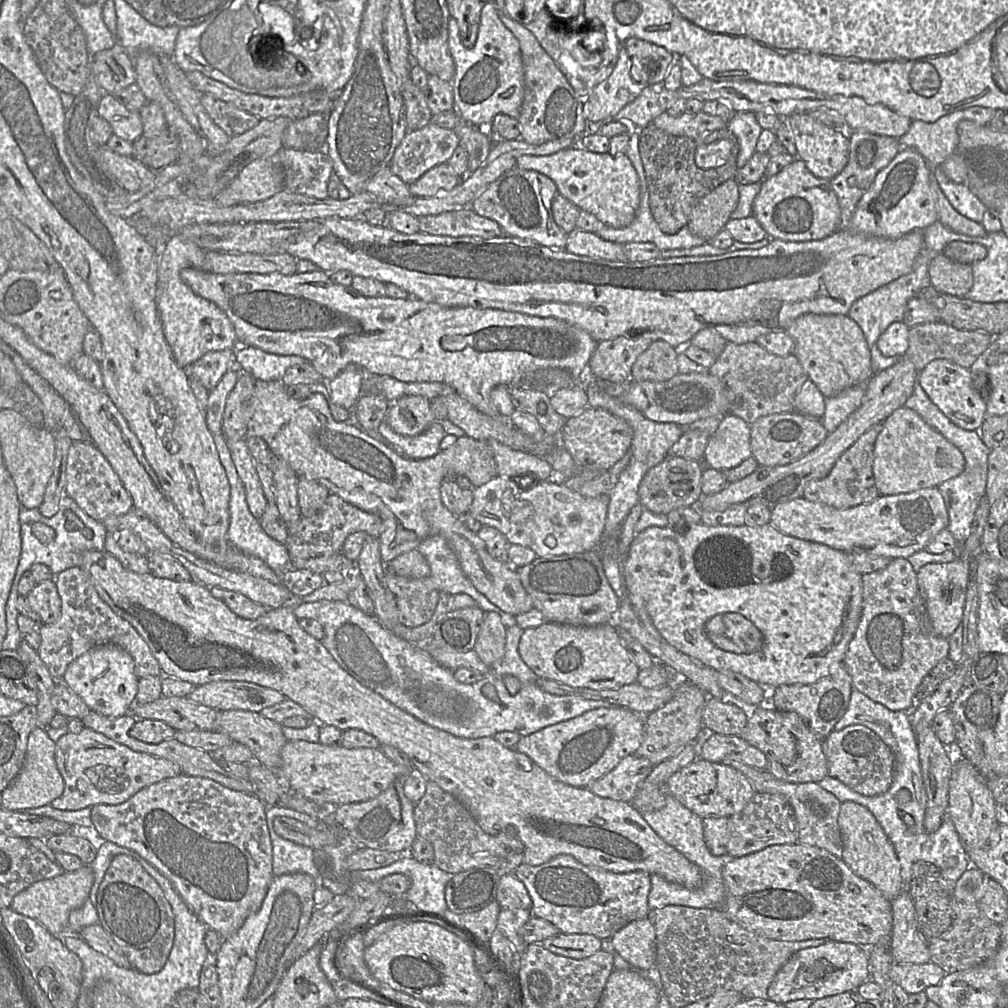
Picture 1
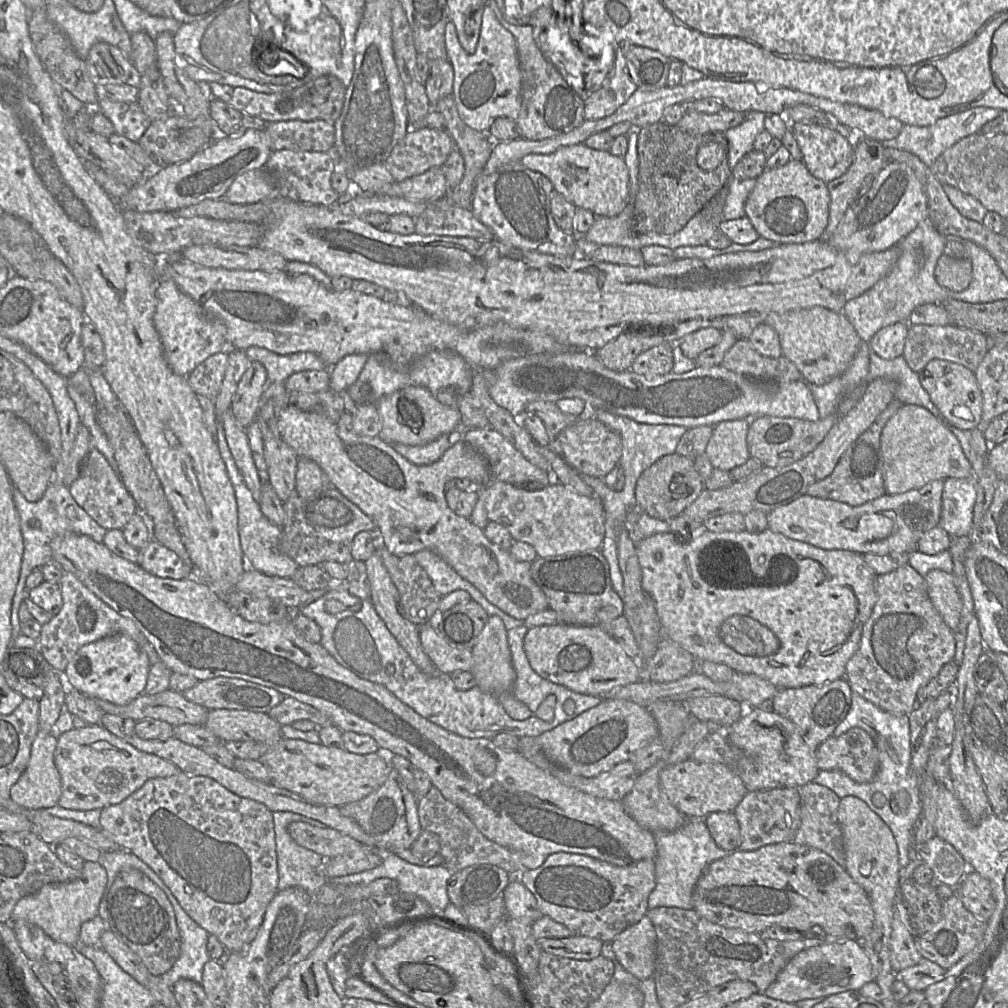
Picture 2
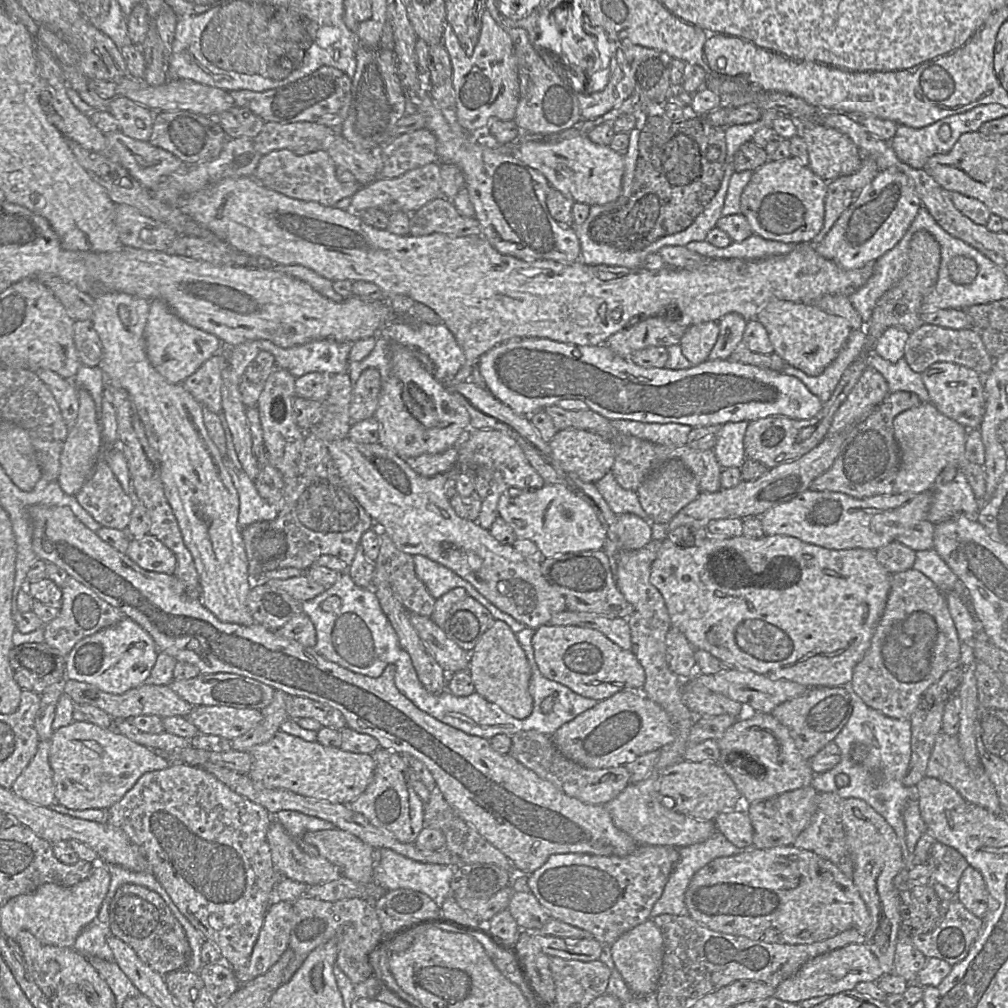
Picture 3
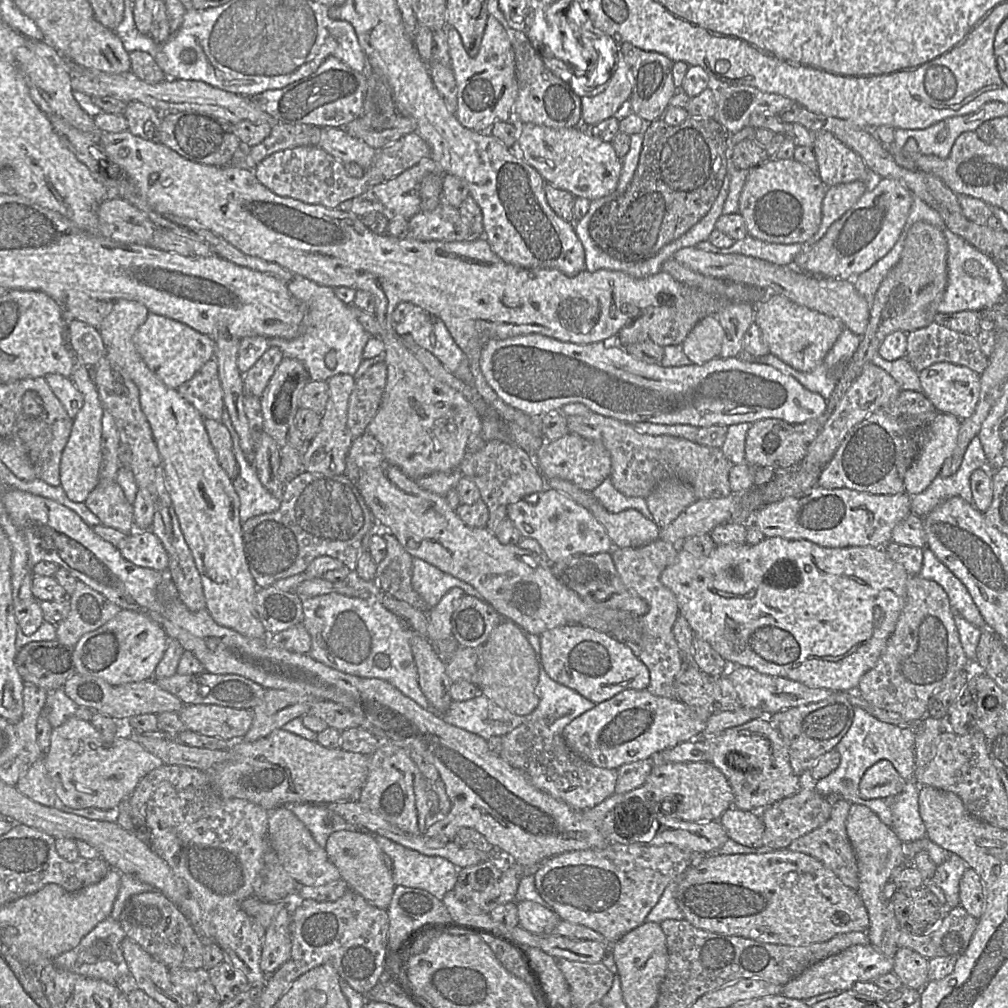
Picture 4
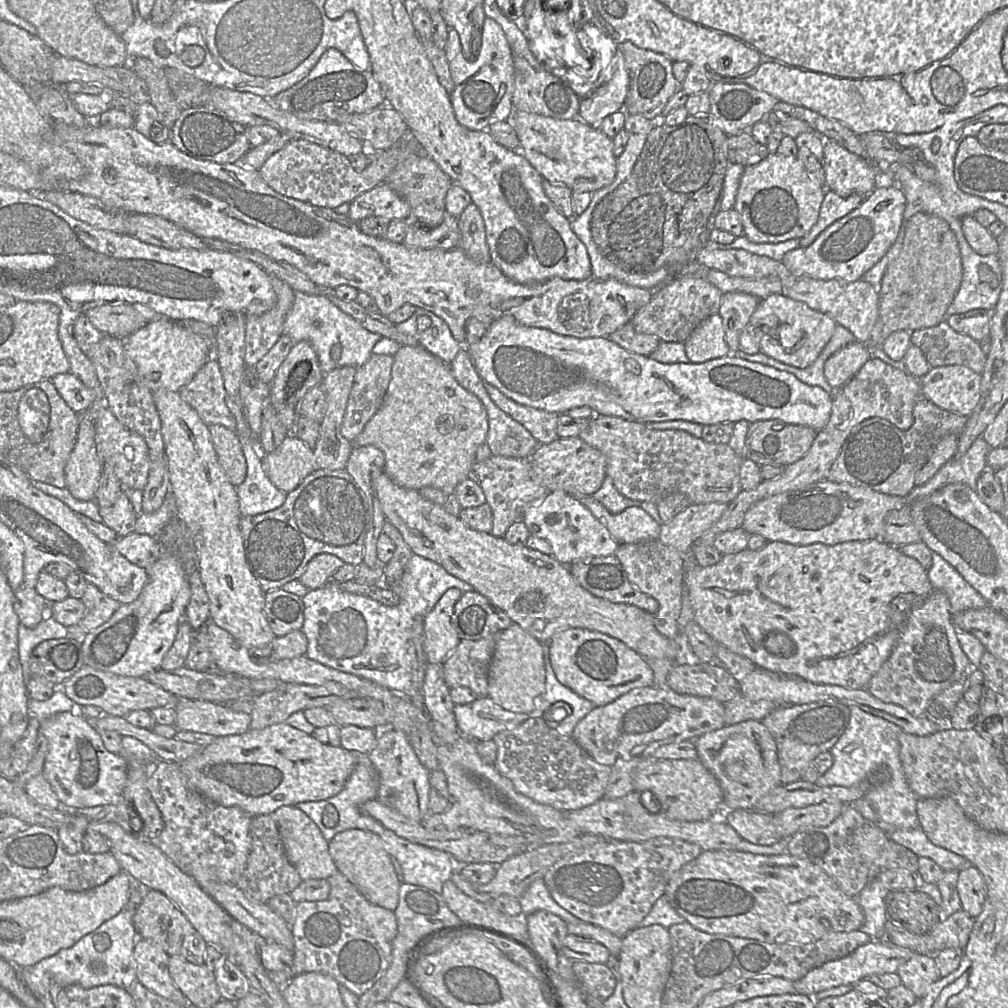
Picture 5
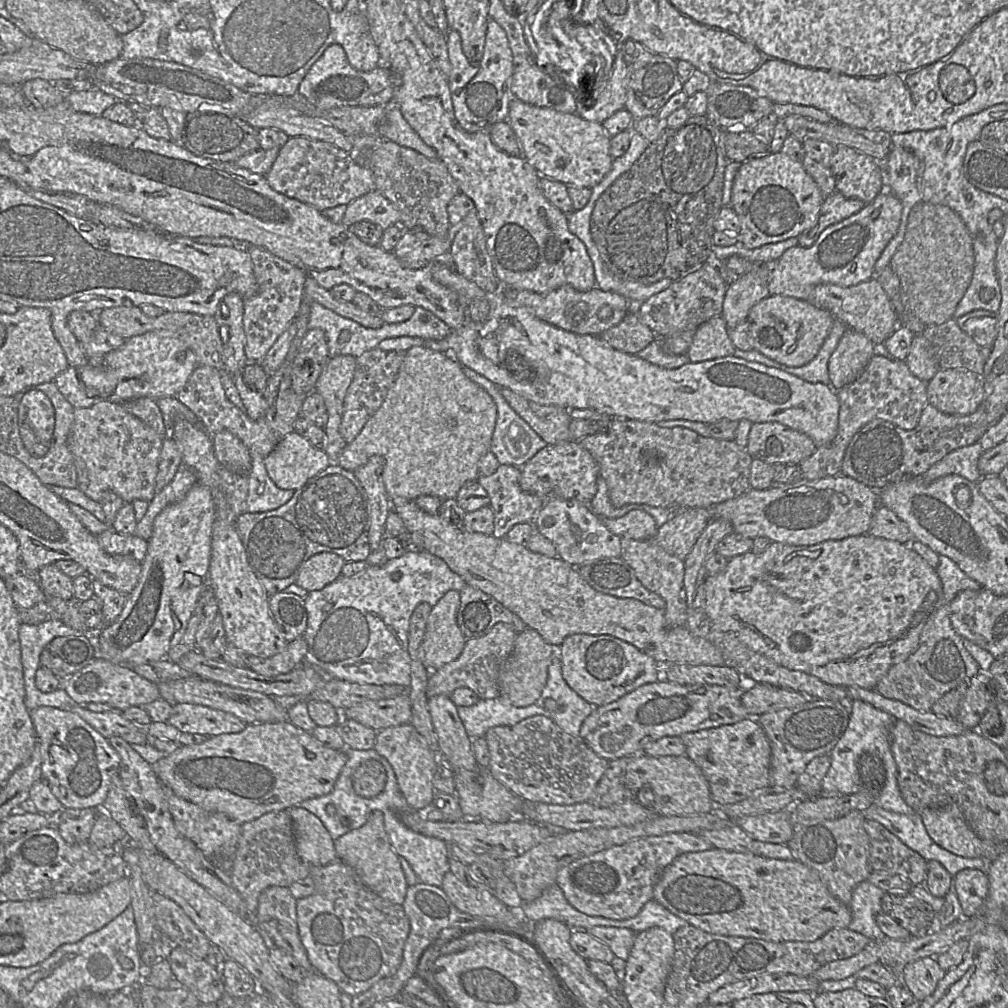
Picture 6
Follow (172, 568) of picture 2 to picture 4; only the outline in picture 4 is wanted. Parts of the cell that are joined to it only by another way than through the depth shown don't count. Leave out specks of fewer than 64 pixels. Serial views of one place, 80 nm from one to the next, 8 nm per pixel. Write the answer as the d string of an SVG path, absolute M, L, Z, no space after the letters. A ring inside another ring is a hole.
M134 530L127 535L118 549L125 559L137 566L161 572L168 569L168 554L160 539L151 530Z

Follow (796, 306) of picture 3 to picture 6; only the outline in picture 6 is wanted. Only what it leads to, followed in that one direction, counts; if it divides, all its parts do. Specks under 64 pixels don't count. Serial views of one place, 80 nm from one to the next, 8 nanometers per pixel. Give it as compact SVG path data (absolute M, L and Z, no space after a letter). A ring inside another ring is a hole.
M769 295L749 311L749 338L756 350L780 364L801 367L814 359L827 338L835 317L828 311L794 297Z

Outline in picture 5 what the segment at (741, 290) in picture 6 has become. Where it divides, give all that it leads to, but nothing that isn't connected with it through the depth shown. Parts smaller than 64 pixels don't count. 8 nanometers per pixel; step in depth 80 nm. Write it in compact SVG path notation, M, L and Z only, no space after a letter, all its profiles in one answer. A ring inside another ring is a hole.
M724 293L718 315L722 318L725 341L730 354L737 354L741 331L750 324L750 317L755 311L760 299L756 296L742 293Z

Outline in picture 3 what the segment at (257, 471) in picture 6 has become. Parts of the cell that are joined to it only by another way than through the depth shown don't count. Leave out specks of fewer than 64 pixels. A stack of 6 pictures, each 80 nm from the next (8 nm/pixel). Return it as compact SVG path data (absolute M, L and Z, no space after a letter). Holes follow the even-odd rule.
M229 427L224 429L224 432L227 446L224 464L239 497L238 523L240 529L242 530L254 522L274 520L279 511L259 495L255 481L249 478L238 459Z

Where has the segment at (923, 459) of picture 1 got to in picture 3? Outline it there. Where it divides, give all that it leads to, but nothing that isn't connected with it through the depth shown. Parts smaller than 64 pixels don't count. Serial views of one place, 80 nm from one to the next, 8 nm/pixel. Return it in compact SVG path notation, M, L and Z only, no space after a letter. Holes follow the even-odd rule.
M920 403L918 406L905 410L893 420L893 434L900 451L900 463L893 483L893 493L920 493L930 489L934 480L946 466L954 466L961 471L978 501L982 501L985 489L985 471L983 465L974 464L965 456L967 429L940 413L933 404Z

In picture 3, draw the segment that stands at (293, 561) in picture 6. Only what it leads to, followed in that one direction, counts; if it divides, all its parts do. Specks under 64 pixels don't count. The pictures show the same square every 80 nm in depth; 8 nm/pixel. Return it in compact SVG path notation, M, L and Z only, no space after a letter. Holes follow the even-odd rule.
M297 475L294 478L285 481L284 485L284 496L283 496L283 507L279 511L277 517L270 521L259 521L254 522L241 530L242 539L244 541L244 548L246 551L246 556L248 559L249 574L252 582L263 580L263 574L272 570L282 569L282 568L297 568L301 571L306 571L312 564L323 555L332 555L343 561L347 567L351 565L357 548L359 546L362 535L374 527L374 522L367 514L365 509L360 505L360 503L355 499L351 492L342 484L334 485L328 479L318 478L318 477L306 477Z

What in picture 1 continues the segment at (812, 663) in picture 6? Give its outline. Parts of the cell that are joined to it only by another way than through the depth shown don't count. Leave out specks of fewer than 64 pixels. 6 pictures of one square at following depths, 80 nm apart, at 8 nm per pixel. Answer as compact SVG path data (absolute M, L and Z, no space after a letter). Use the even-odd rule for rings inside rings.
M695 524L684 534L670 527L651 526L634 537L622 560L625 595L634 606L644 606L663 638L681 653L718 672L740 673L756 683L774 689L781 685L813 684L829 675L832 666L844 661L862 614L862 575L853 567L850 553L835 550L825 544L795 538L780 532L772 524L762 526L706 526Z

